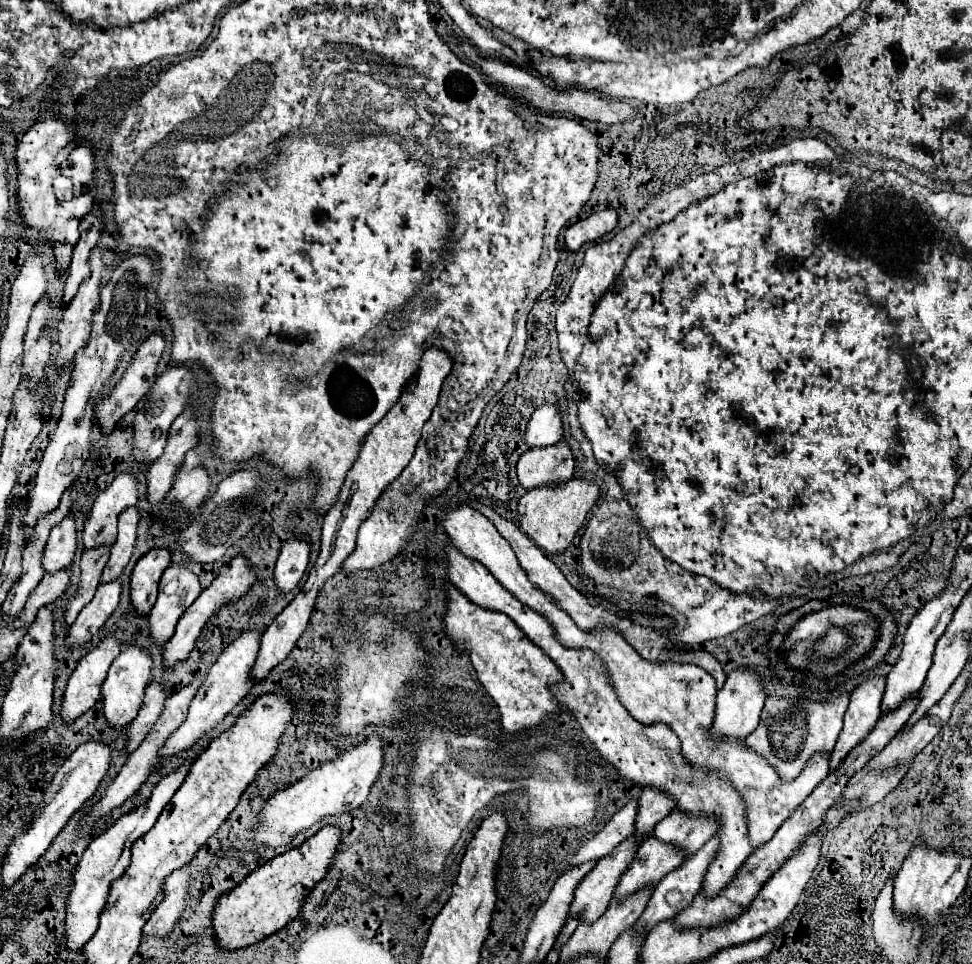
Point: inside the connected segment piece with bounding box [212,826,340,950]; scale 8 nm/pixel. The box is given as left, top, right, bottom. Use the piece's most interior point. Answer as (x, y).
(267, 899)

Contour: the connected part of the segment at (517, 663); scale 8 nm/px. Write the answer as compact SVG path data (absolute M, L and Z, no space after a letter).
M446 584L446 594L446 632L456 644L466 646L470 652L470 660L480 682L500 708L504 730L516 732L530 728L556 714L558 702L548 690L552 682L560 682L560 670L556 670L556 664L542 650L536 650L536 646L528 642L528 638L512 624L508 616L492 610L480 610L480 606L468 602L468 598L464 598L452 584Z

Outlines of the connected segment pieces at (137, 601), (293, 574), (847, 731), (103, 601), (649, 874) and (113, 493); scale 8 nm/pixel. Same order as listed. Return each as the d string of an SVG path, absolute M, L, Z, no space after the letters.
M164 548L142 556L130 576L130 602L140 616L146 616L158 596L158 582L170 564L170 552Z
M292 538L282 546L274 568L274 584L280 590L280 594L286 594L298 586L308 566L308 554L310 544L298 538Z
M884 676L870 678L870 680L862 682L860 686L856 686L856 690L852 692L852 698L850 698L850 706L844 714L844 728L842 728L838 742L834 746L834 752L832 752L830 770L836 770L836 766L842 762L842 758L856 744L860 744L864 740L864 736L868 736L868 732L876 724L876 718L880 718L880 714L882 714L880 702L882 702L884 690L886 690Z
M120 582L98 586L92 602L82 608L76 622L70 626L66 648L80 648L92 640L92 636L104 626L120 600Z
M650 836L640 846L632 862L632 868L628 868L626 874L620 878L620 884L614 892L614 900L630 896L642 886L660 882L664 874L678 868L682 862L684 862L684 854L676 846L668 842L660 842L656 836Z
M124 472L114 478L114 482L94 500L90 514L84 522L82 542L84 550L114 546L116 542L116 524L118 516L134 506L138 500L136 478L130 472Z

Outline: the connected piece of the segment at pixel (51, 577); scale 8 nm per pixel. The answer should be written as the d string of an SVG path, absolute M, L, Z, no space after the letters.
M70 568L60 570L60 574L46 574L40 580L40 584L30 592L14 626L30 626L36 618L36 612L42 606L50 606L68 588L68 582L70 582Z

